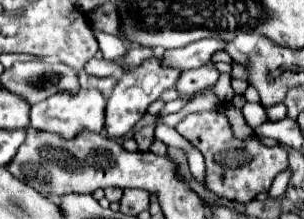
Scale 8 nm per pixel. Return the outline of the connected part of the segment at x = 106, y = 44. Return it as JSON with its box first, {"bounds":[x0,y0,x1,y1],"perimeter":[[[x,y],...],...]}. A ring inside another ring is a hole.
{"bounds":[95,31,133,73],"perimeter":[[[95,31],[95,37],[99,41],[99,49],[103,53],[103,59],[107,59],[111,63],[119,63],[119,71],[121,73],[133,69],[133,67],[127,67],[127,63],[123,63],[123,59],[127,57],[127,49],[125,49],[125,45],[123,45],[123,41],[119,37],[107,35],[107,33],[99,33],[99,31]]]}

